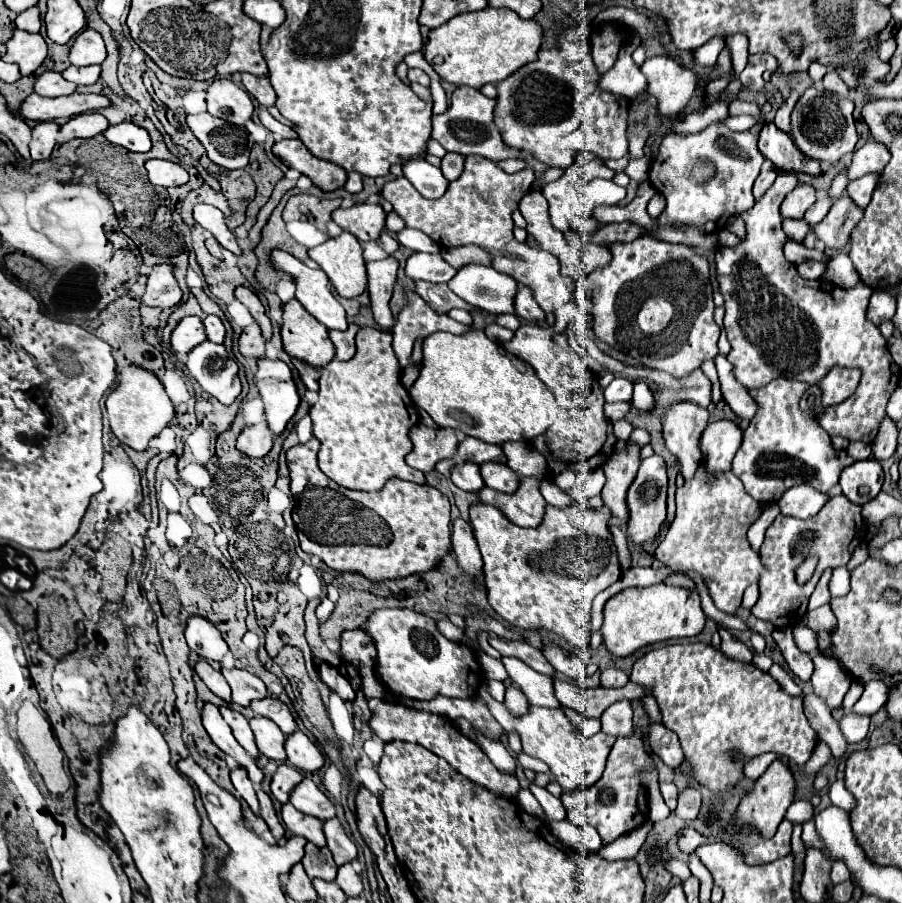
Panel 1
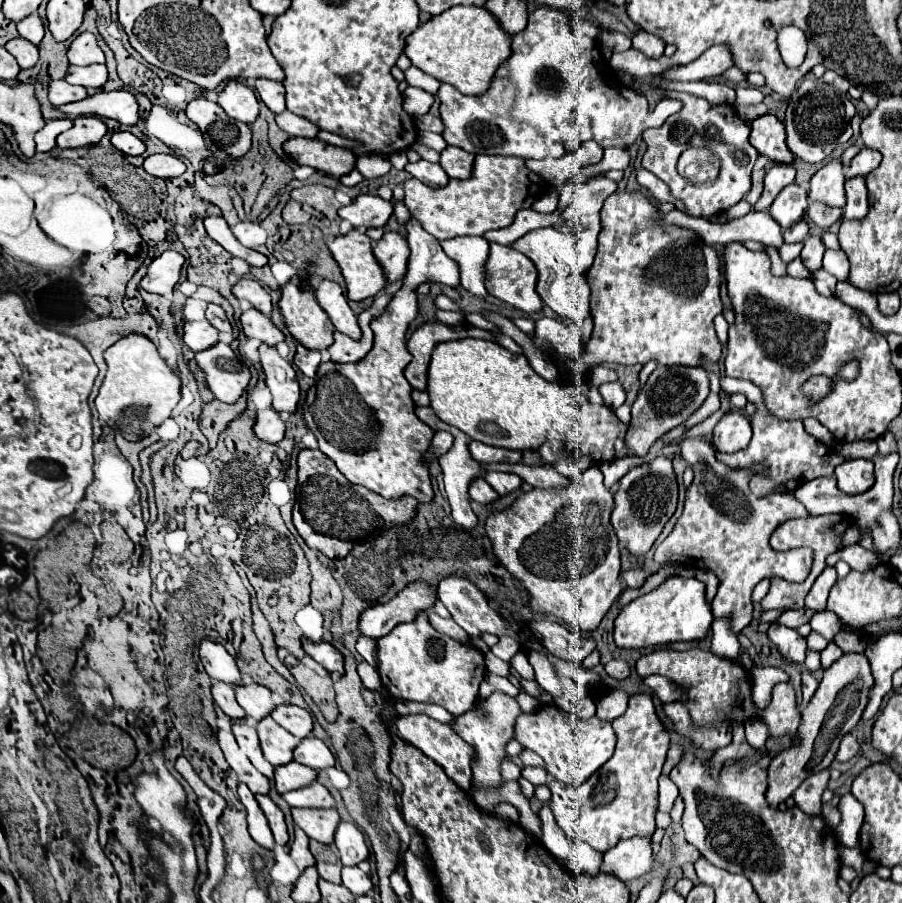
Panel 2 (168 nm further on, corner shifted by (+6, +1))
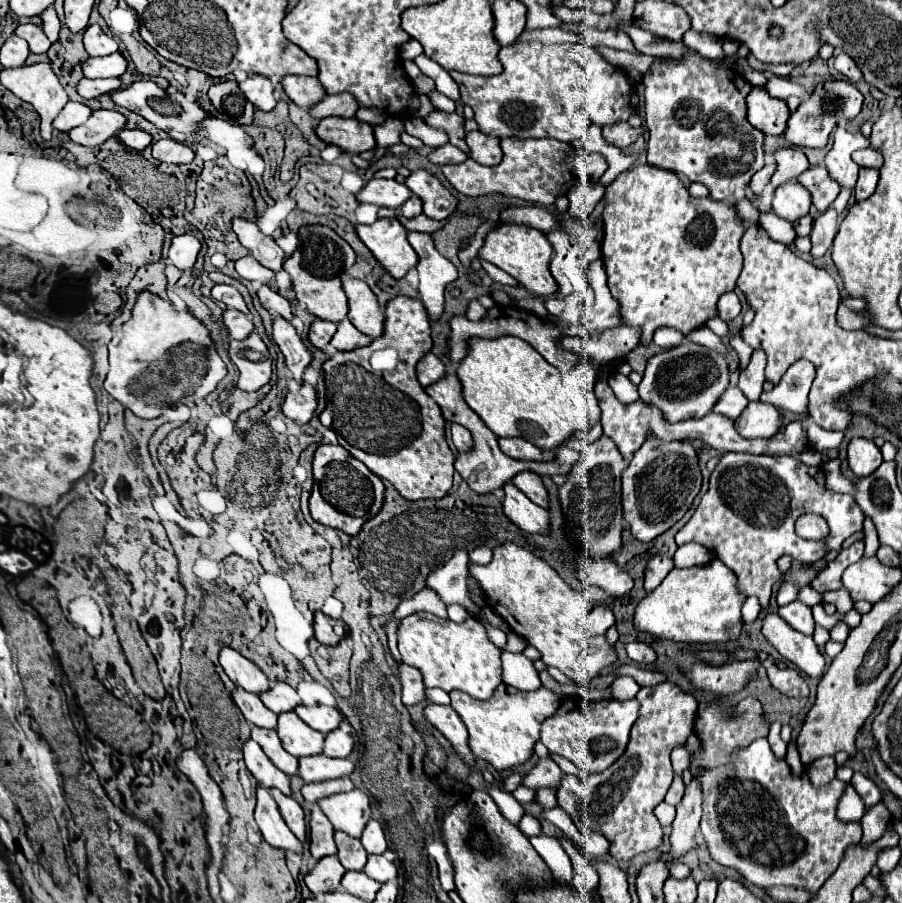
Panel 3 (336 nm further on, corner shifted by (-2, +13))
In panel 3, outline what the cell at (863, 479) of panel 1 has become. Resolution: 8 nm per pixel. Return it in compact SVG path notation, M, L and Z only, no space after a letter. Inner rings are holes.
M853 439L849 443L849 469L857 475L857 477L867 477L871 475L881 463L881 449L869 441L869 439Z

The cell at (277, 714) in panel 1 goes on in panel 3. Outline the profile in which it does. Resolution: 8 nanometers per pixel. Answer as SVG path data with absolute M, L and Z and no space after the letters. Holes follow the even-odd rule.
M299 705L295 709L295 713L315 731L319 733L327 733L339 727L339 711L333 707L325 707L325 705Z

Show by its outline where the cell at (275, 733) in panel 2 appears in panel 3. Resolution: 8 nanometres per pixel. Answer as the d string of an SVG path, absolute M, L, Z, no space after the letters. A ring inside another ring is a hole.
M293 711L281 713L277 719L277 735L283 749L293 757L317 755L323 747L323 735L309 725L305 725Z

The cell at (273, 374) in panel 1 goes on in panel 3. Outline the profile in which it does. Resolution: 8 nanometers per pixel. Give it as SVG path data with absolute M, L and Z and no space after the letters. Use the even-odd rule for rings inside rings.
M277 317L273 323L273 341L279 345L281 353L285 355L285 365L291 371L295 381L301 381L303 371L311 363L311 355L305 349L305 343L295 333L293 325L283 317Z

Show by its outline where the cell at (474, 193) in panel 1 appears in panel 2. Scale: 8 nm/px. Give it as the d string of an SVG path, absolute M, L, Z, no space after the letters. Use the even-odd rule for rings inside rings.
M477 155L471 179L450 179L445 187L429 187L417 179L409 179L403 183L403 201L411 215L421 221L423 229L439 241L459 235L483 235L489 229L509 227L515 221L515 213L523 209L529 195L529 173L521 157Z

